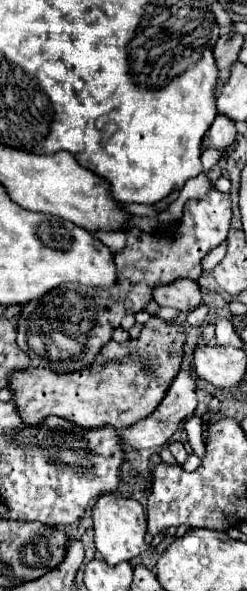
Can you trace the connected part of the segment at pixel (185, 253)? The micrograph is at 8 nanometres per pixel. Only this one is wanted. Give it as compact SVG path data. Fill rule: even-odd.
M215 165L213 169L209 169L207 177L211 181L211 189L199 199L189 199L183 207L183 215L179 221L151 233L145 233L141 229L127 231L125 247L115 253L115 287L97 289L79 283L63 283L61 287L49 291L49 295L33 299L33 303L27 303L23 307L17 321L17 343L23 351L27 351L33 367L49 367L57 373L89 367L101 347L111 341L111 323L121 323L121 317L135 315L137 311L145 309L145 305L153 301L151 291L155 283L169 283L181 277L193 281L199 279L203 271L201 259L227 239L231 223L229 195L215 189L215 181L221 177L221 169Z

